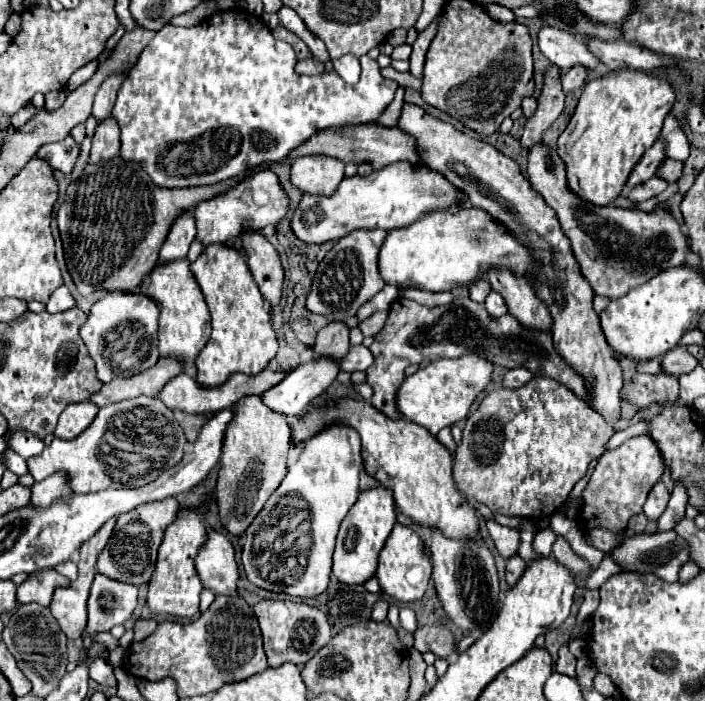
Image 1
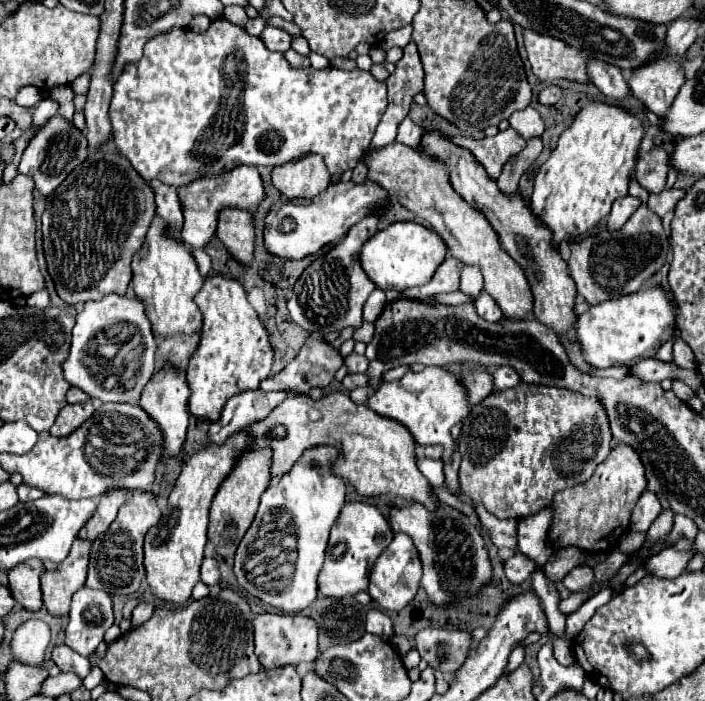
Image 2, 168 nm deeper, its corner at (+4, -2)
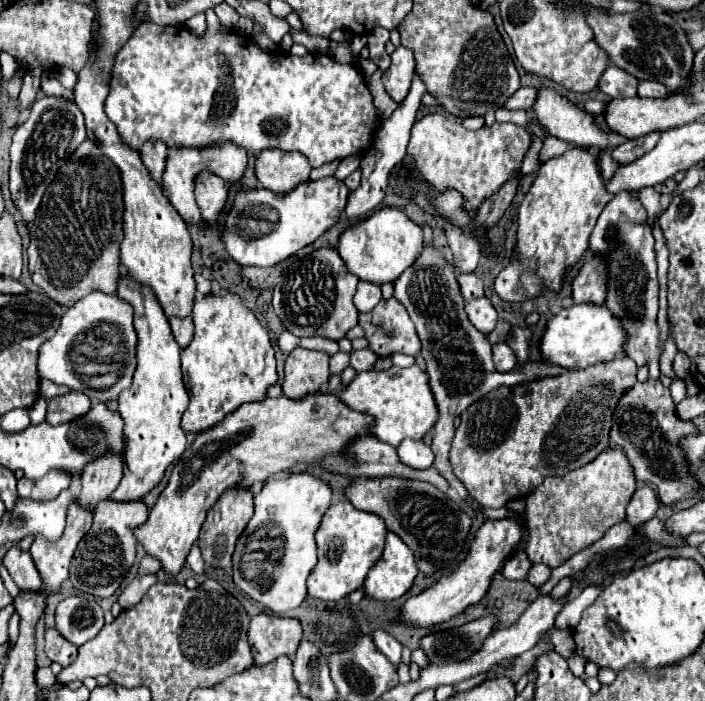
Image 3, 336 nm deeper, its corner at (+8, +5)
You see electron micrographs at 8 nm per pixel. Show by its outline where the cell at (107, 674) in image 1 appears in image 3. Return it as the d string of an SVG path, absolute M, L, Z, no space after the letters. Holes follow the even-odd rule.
M47 628L45 640L47 640L47 644L45 644L47 656L49 656L53 662L61 664L63 668L69 666L69 664L77 658L77 646L71 644L71 642L67 642L55 628Z

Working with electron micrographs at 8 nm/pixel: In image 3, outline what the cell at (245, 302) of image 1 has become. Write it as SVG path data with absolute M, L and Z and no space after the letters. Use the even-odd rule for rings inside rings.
M227 292L221 296L213 294L205 300L197 300L193 304L193 324L195 336L191 344L181 350L181 374L189 392L189 408L183 414L181 428L185 432L199 434L203 430L209 430L209 426L221 422L229 412L237 410L241 404L261 402L261 398L267 396L267 388L277 382L277 370L269 332L259 324L255 314L241 302L239 296Z

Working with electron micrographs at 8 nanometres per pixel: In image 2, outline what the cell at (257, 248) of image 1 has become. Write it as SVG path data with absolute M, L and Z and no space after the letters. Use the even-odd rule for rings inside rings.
M223 209L219 213L217 237L237 261L241 261L243 265L253 261L255 227L251 213L241 209Z

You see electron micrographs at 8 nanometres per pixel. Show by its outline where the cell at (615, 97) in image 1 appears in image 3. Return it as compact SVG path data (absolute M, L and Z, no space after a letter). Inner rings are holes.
M569 148L561 158L547 160L519 206L517 240L509 266L495 278L497 294L507 302L525 302L537 298L543 288L559 292L567 270L583 258L589 234L611 198L599 174L595 152Z

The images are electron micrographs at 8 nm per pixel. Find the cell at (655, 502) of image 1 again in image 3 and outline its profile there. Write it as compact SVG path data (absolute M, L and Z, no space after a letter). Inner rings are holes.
M641 484L635 490L635 494L627 506L627 522L631 526L645 524L647 520L651 520L655 516L657 506L659 506L659 502L657 502L655 492L647 484Z

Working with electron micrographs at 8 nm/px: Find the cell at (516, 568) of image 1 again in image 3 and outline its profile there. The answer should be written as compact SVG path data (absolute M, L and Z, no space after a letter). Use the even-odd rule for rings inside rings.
M517 550L503 566L503 576L507 580L525 580L527 578L527 572L531 568L531 562L527 558L527 554L523 550Z

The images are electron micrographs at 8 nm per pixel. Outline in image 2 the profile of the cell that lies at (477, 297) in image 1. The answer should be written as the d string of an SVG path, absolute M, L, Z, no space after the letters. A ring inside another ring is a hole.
M463 267L461 269L461 291L469 297L479 297L483 291L483 277L477 267Z

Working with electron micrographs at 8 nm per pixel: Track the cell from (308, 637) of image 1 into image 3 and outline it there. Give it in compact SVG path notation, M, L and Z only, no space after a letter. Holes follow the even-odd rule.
M259 614L251 618L247 636L255 664L263 666L279 656L293 658L303 638L303 628L295 618Z

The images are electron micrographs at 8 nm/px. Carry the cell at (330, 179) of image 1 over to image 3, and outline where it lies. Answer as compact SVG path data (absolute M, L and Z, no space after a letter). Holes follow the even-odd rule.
M275 148L261 150L255 160L255 176L259 184L271 192L285 194L299 182L309 180L311 166L299 152L283 152Z

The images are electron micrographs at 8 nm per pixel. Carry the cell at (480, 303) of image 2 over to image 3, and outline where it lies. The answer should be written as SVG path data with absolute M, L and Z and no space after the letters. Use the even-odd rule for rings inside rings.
M477 298L465 304L465 310L469 314L471 324L481 332L481 334L491 334L495 324L497 324L497 312L491 304L489 298Z

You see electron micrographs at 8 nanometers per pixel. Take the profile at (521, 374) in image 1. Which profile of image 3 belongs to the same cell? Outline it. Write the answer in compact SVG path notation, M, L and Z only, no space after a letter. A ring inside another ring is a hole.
M505 342L493 344L493 364L499 372L507 372L507 370L513 370L517 366L517 358Z

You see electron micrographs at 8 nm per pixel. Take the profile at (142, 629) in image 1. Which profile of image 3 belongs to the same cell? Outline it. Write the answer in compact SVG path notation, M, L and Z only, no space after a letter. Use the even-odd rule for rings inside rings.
M139 574L135 576L129 586L121 592L119 596L119 604L121 608L131 608L135 604L139 604L139 600L145 596L145 592L157 582L157 576L155 574Z

